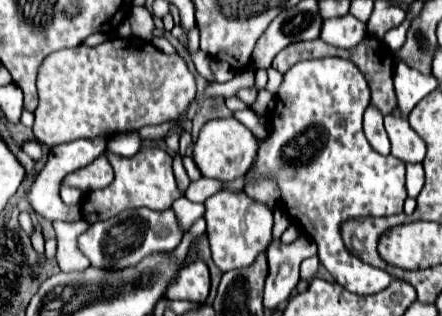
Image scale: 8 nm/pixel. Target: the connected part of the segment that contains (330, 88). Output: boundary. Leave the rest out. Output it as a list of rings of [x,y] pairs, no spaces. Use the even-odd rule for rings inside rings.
[[[321,58],[321,60],[307,60],[307,62],[295,64],[295,66],[283,76],[283,84],[281,84],[281,88],[279,88],[279,92],[277,92],[277,96],[275,96],[275,106],[273,106],[271,116],[269,116],[269,120],[271,120],[269,136],[261,142],[261,146],[259,146],[259,156],[257,156],[257,160],[255,160],[253,172],[251,172],[251,176],[247,178],[247,182],[249,182],[249,180],[255,180],[257,176],[267,176],[267,174],[271,174],[271,176],[277,178],[277,184],[279,184],[279,188],[281,188],[281,200],[283,200],[283,204],[285,204],[289,216],[291,216],[293,220],[297,220],[297,224],[303,228],[303,232],[309,234],[309,236],[315,240],[315,244],[319,246],[319,260],[321,264],[331,272],[331,276],[335,278],[335,282],[339,282],[343,288],[347,288],[349,292],[355,292],[355,294],[375,294],[375,292],[381,292],[381,290],[387,288],[387,284],[391,284],[391,280],[395,280],[395,278],[389,276],[387,272],[379,270],[379,268],[373,268],[373,266],[361,262],[359,258],[355,258],[355,256],[351,256],[351,254],[347,252],[347,248],[343,246],[343,240],[341,240],[341,232],[339,232],[341,222],[345,222],[345,220],[349,220],[349,218],[361,218],[361,216],[391,216],[391,214],[399,214],[399,212],[403,212],[403,202],[405,202],[405,198],[407,198],[407,190],[405,190],[405,164],[403,164],[401,160],[395,160],[391,154],[389,154],[389,156],[381,156],[379,152],[375,152],[375,150],[371,148],[371,144],[367,142],[365,134],[363,134],[363,126],[361,126],[361,124],[363,124],[363,112],[365,112],[365,108],[369,106],[369,102],[371,102],[369,86],[367,86],[363,74],[359,72],[359,68],[357,68],[353,62],[347,62],[347,60],[343,60],[343,58]]]

